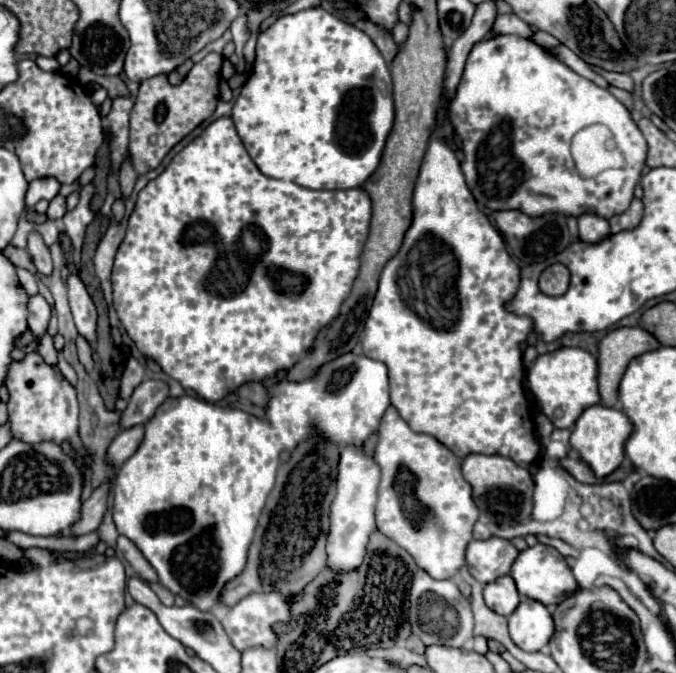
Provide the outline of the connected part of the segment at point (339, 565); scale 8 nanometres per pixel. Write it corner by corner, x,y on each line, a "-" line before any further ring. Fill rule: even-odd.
346,446
340,450
336,498
330,506
330,532
326,540
326,566
336,574
348,574
358,570
366,558
368,538
376,530
374,512
378,502
378,482
380,468
370,456
364,454
362,448

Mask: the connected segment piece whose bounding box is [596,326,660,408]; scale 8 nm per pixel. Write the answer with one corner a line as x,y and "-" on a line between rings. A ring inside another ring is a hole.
640,326
616,328
598,344
598,392
604,406
618,406
618,384
628,362
648,350
656,350
660,342

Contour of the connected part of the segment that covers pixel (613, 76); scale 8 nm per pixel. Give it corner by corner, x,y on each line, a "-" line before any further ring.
592,66
592,70
594,70
594,72
598,72
600,76
604,76
608,84
612,84
612,86
616,86
616,88
624,88
624,90
628,90
628,92
632,90
632,78
630,78
630,74
608,72
608,70
600,70
598,66

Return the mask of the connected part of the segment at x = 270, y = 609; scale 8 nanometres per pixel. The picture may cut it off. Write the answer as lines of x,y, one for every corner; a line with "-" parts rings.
280,592
248,594
238,604
234,604
226,610
222,626
228,632
228,638
238,652
244,652
244,650
254,648
254,646
276,648
276,634
278,632
274,630
274,626
284,624
284,628
288,630
288,622
292,622
292,614
288,614
288,606
292,606
290,600
286,596
282,596

